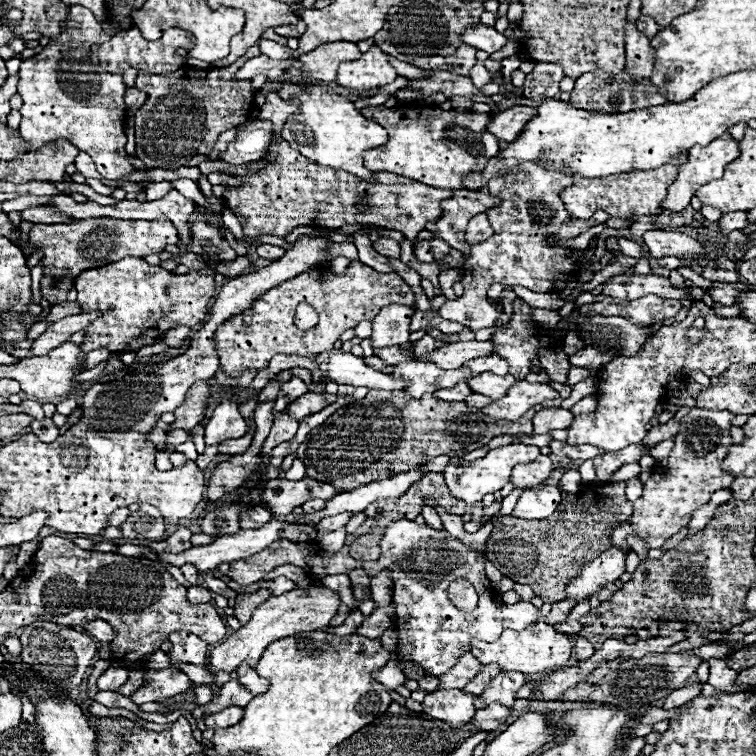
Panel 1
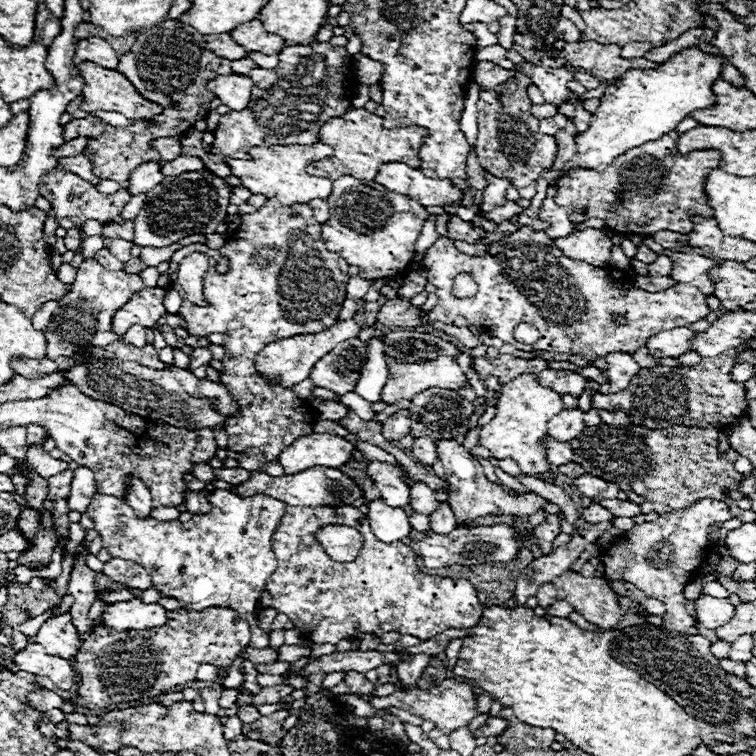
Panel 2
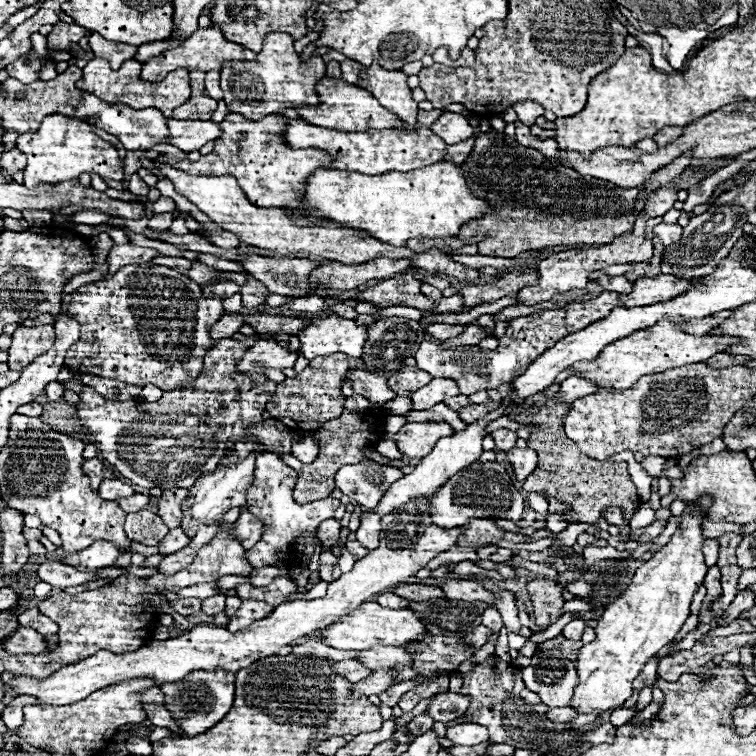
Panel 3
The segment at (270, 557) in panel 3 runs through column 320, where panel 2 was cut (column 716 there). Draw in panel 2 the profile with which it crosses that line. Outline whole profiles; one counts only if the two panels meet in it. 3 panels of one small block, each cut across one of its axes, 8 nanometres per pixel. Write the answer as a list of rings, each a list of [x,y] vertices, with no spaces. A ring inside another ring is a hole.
[[[704,498],[686,510],[662,514],[654,522],[636,524],[632,530],[616,538],[616,542],[602,552],[602,564],[608,580],[624,580],[640,588],[646,596],[664,602],[664,626],[676,632],[686,632],[694,626],[694,618],[686,612],[684,586],[686,578],[696,574],[710,552],[708,526],[714,522],[730,520],[728,506],[720,500]]]

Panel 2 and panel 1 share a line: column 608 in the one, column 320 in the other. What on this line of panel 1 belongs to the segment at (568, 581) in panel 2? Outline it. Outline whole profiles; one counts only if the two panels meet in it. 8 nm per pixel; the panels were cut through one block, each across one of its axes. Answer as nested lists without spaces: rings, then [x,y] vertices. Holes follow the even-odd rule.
[[[316,584],[308,586],[308,590],[294,588],[292,592],[286,592],[282,596],[270,596],[252,612],[252,618],[246,626],[236,630],[228,640],[224,640],[210,652],[210,666],[216,672],[234,672],[242,662],[246,662],[250,668],[256,668],[264,648],[272,644],[272,640],[292,636],[296,632],[312,632],[316,628],[326,628],[330,624],[330,618],[338,612],[338,604],[340,598],[336,596],[336,592]]]

